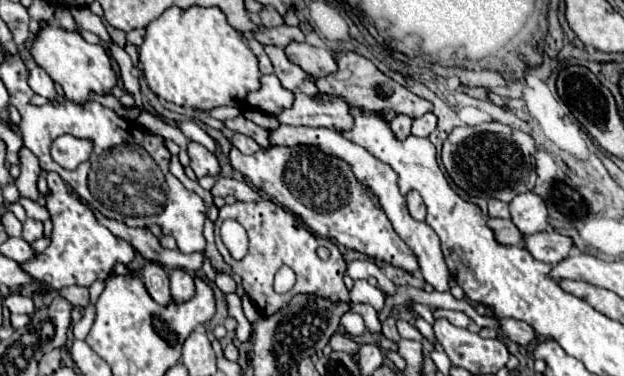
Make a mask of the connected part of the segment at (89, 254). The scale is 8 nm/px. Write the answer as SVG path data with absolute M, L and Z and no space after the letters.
M47 174L51 196L47 198L47 210L53 220L53 238L47 250L41 256L35 256L31 262L19 264L23 272L35 278L41 284L47 284L55 290L65 286L91 286L95 280L105 280L111 274L111 268L121 262L129 264L135 256L131 244L113 236L105 226L101 226L91 208L81 204L79 196L57 176Z

